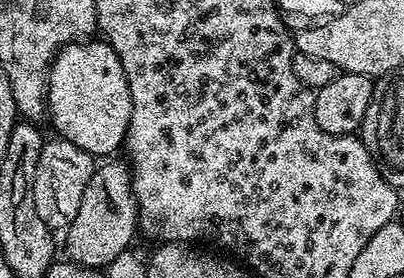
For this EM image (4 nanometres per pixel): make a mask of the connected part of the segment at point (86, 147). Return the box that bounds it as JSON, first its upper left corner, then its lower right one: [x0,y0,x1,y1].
[46,39,132,159]

